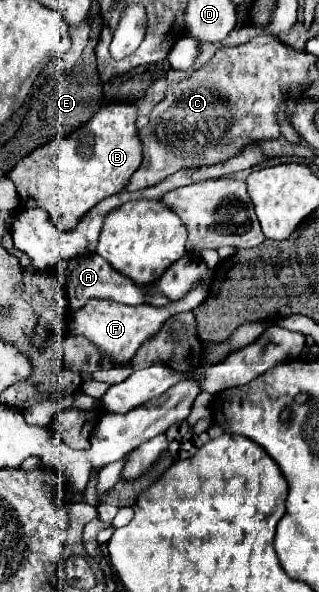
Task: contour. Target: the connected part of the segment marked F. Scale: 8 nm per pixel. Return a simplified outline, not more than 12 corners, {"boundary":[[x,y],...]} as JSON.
{"boundary":[[208,282],[166,308],[90,298],[72,314],[84,336],[124,366],[172,314],[208,297]]}

